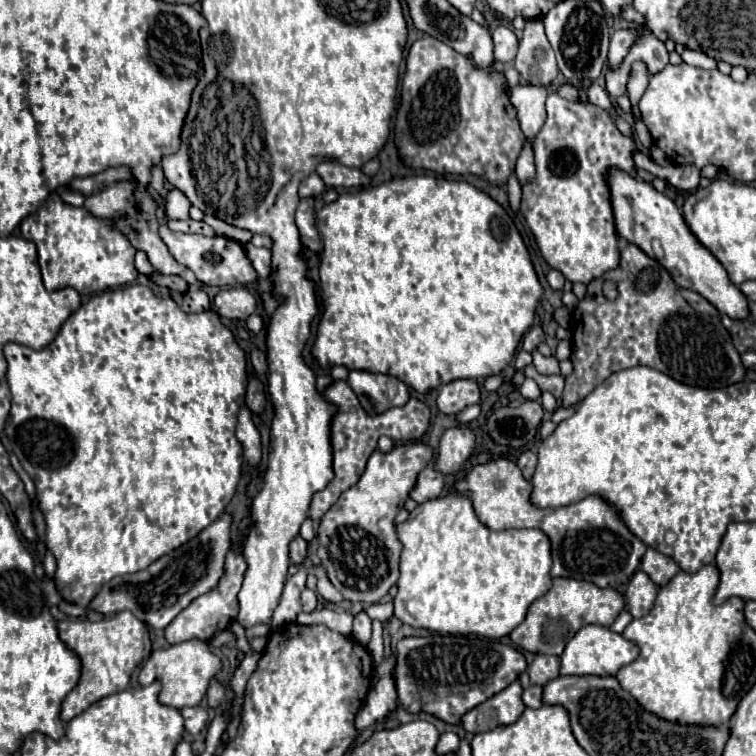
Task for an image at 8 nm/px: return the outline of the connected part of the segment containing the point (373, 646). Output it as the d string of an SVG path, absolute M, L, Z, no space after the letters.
M373 621L373 637L371 637L367 649L369 649L369 653L373 655L375 667L377 667L379 661L383 659L383 637L381 637L381 631L383 631L383 625L381 625L379 621Z

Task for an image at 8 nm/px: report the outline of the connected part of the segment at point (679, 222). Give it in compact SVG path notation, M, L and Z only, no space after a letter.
M611 169L607 173L607 183L611 189L611 203L613 203L615 227L619 237L627 239L629 243L635 243L649 257L657 259L671 273L673 281L679 287L697 291L707 301L711 301L711 305L715 305L721 315L727 315L737 321L749 319L747 297L739 291L737 285L729 281L727 271L715 259L715 255L697 241L687 221L683 219L681 209L669 197L657 193L651 183L633 179L621 169Z

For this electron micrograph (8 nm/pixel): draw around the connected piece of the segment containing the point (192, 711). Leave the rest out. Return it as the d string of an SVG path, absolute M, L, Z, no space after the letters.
M183 707L181 715L185 719L185 729L191 735L199 735L203 731L203 727L207 725L207 711L203 707Z

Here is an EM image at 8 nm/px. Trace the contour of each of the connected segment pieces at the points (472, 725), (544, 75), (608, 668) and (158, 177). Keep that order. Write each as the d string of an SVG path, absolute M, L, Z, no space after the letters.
M515 681L507 689L499 691L491 699L483 701L481 705L473 707L461 717L461 727L469 733L483 733L491 731L499 725L515 723L517 717L525 711L521 701L521 683Z
M541 19L527 21L523 29L523 37L519 41L515 69L527 83L541 87L549 87L557 77L559 69L555 63L555 53L545 37Z
M585 625L581 627L575 637L565 645L561 655L561 675L615 675L623 665L633 663L639 657L639 647L625 639L623 635L611 631L603 625Z
M155 167L155 169L153 169L153 179L151 179L151 183L153 183L153 189L155 189L163 199L169 197L169 189L165 187L165 177L163 177L161 167Z

